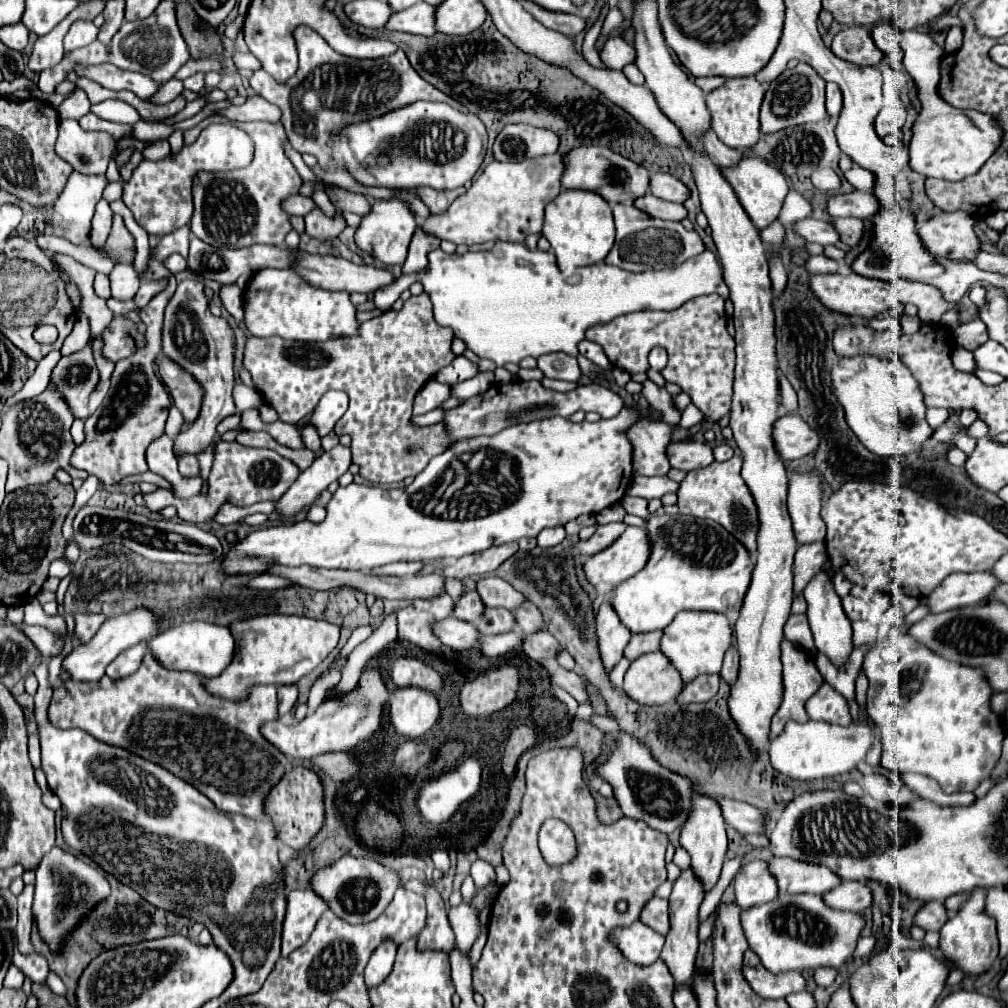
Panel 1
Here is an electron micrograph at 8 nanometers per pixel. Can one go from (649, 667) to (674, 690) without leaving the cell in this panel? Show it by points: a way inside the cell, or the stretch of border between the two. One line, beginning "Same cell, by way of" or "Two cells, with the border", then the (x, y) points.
Same cell, by way of (660, 677)

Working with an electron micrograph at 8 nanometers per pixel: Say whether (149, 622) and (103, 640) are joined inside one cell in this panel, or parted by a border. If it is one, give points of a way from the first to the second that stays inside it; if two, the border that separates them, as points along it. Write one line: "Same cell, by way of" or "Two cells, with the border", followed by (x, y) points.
Same cell, by way of (105, 635)

